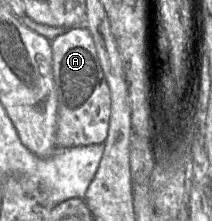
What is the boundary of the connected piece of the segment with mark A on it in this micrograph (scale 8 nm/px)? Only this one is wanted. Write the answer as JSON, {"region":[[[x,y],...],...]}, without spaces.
{"region":[[[84,25],[74,26],[51,41],[57,92],[56,144],[70,148],[105,143],[111,116],[111,93],[93,37]]]}

